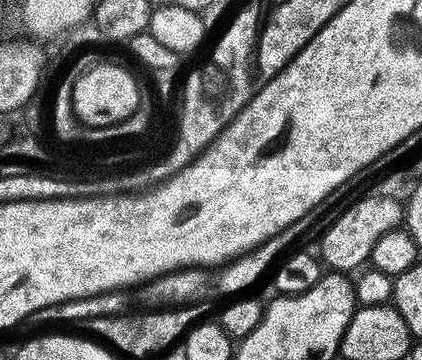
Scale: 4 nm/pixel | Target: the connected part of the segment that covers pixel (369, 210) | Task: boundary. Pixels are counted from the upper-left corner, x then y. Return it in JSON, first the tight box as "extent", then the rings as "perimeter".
{"extent":[318,195,405,273],"perimeter":[[[371,195],[368,199],[359,199],[352,207],[347,207],[331,223],[331,228],[323,235],[323,244],[320,245],[318,254],[322,262],[335,273],[351,273],[354,267],[359,267],[362,263],[366,264],[373,253],[373,245],[385,237],[385,233],[396,230],[404,222],[405,207],[402,202],[398,203],[395,199],[390,199],[387,195]]]}

